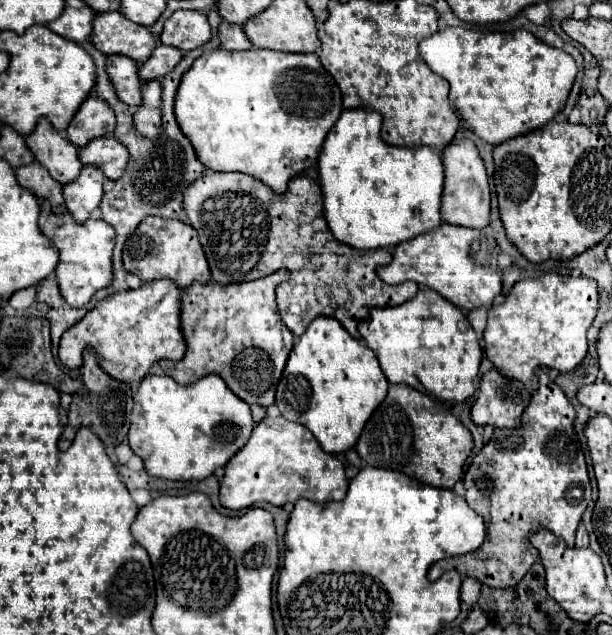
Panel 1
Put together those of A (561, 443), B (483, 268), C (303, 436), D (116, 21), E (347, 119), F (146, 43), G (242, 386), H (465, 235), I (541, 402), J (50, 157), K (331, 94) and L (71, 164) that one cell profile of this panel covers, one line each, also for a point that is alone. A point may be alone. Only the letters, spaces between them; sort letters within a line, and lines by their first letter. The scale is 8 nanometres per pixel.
A I
B H
C
D F
E
G
J L
K

